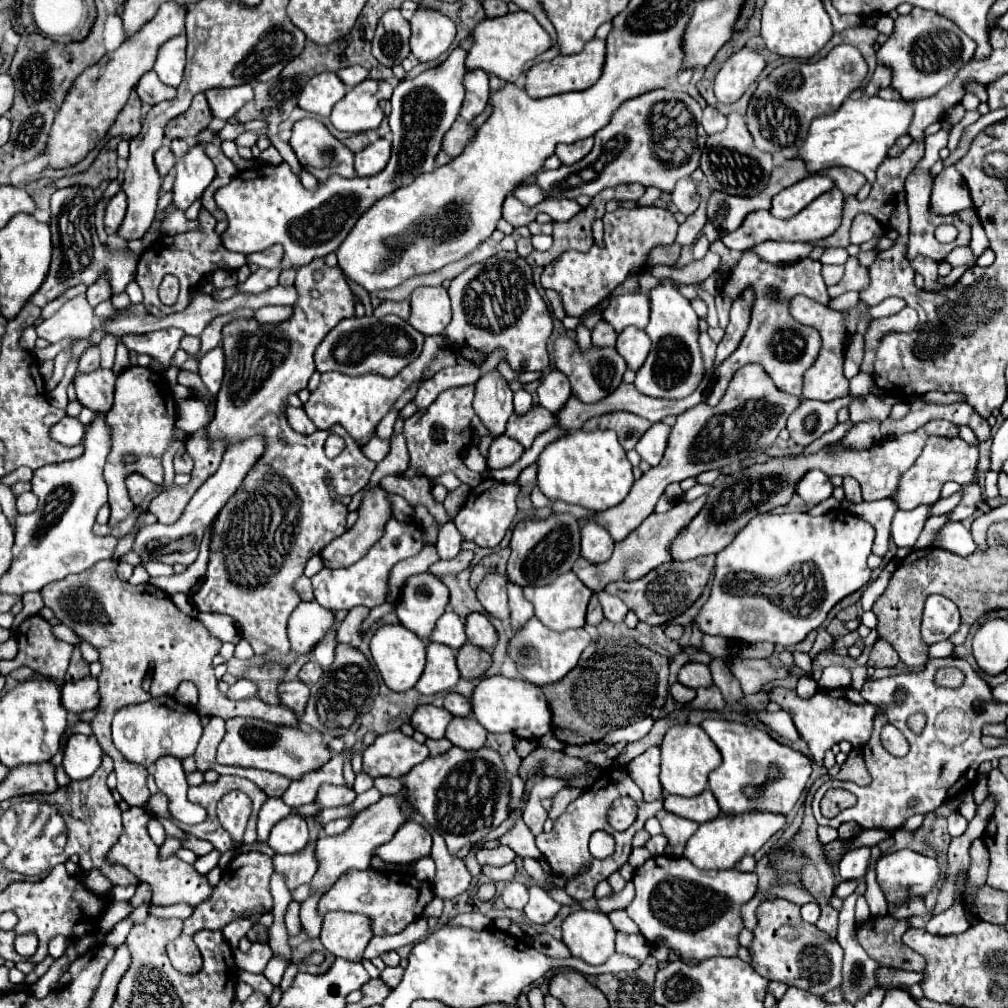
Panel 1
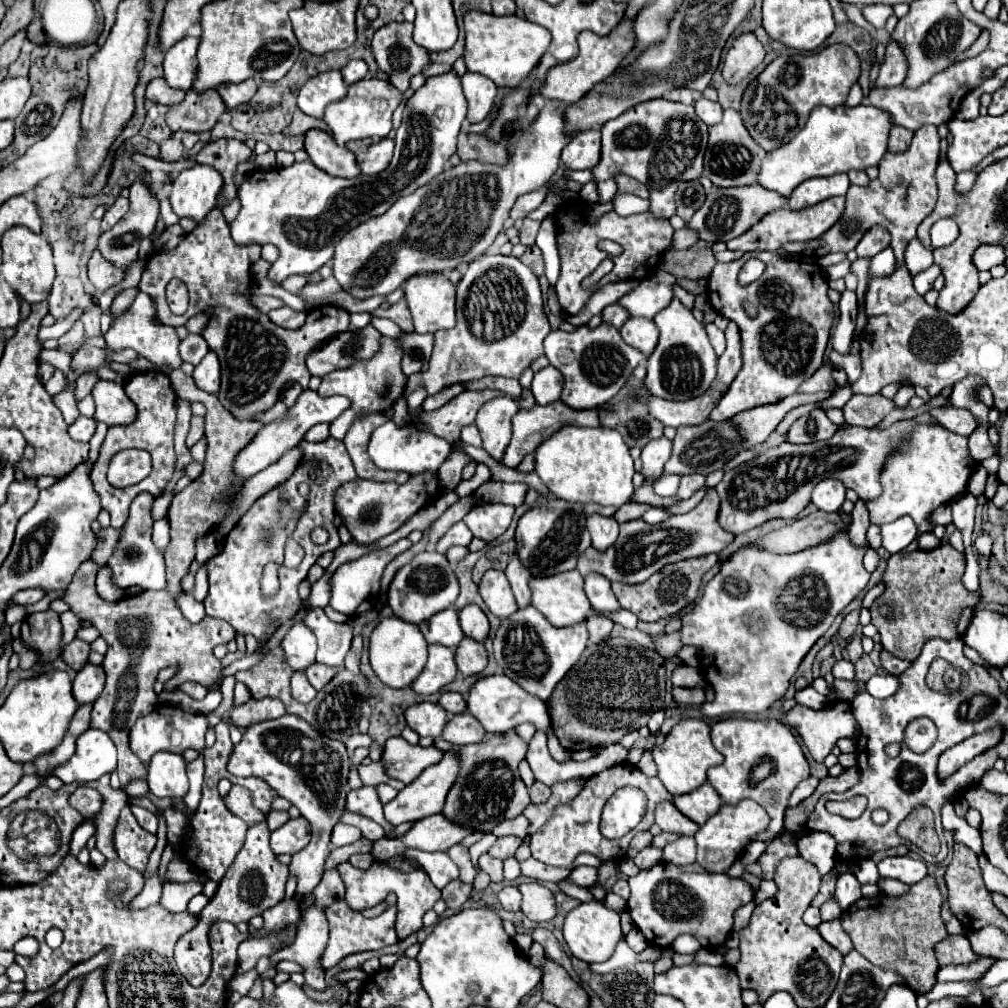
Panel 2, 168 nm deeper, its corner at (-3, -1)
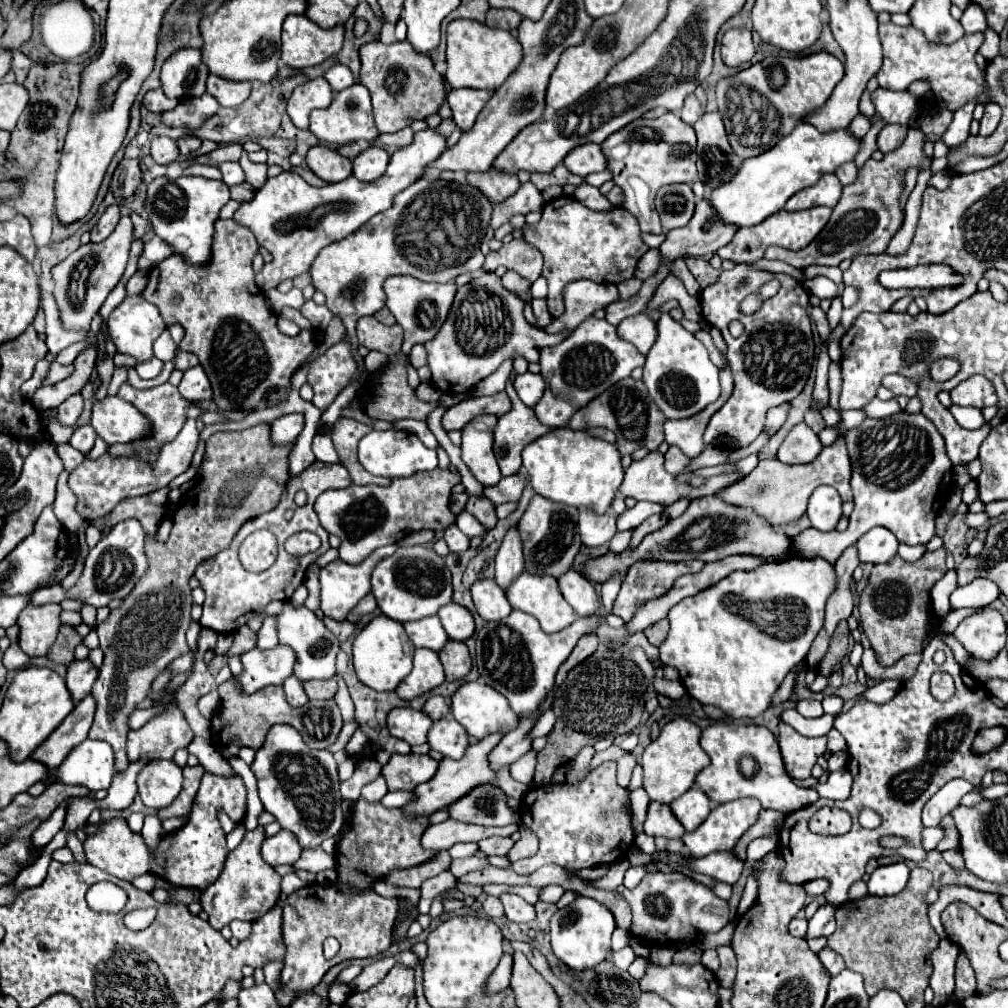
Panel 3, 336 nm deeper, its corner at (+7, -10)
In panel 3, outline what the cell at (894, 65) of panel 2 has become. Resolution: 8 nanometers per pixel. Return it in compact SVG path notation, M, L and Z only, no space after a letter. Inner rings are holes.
M885 23L879 25L879 37L883 43L883 65L877 73L879 87L889 91L905 91L913 81L929 79L937 101L951 111L961 109L973 99L977 99L983 105L991 101L985 71L981 71L973 59L975 51L985 39L985 33L965 35L963 39L959 39L959 43L935 47L933 43L927 43L927 39L923 39L923 33L915 31L913 27L897 27L893 23Z

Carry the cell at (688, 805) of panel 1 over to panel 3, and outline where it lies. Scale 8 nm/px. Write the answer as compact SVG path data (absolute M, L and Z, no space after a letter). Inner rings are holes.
M693 785L683 797L671 803L671 811L687 831L695 831L711 813L711 801L697 785Z

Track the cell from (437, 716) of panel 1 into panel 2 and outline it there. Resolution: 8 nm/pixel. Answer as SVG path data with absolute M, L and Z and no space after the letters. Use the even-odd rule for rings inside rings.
M421 702L413 704L405 710L405 720L411 730L415 730L419 736L441 736L445 724L447 724L447 712L441 710L439 704Z

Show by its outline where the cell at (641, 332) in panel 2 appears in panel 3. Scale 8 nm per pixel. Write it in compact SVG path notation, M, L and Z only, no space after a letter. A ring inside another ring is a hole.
M639 313L635 317L627 317L623 323L617 327L617 335L623 341L633 343L643 355L649 353L649 347L657 339L657 329L655 329L655 319L651 319L645 313Z

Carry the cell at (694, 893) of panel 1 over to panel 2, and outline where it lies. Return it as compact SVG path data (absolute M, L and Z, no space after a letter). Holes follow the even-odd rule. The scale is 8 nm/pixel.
M659 862L649 870L641 870L629 878L631 898L627 912L633 924L643 932L649 944L667 948L679 934L695 936L703 948L717 950L733 928L733 914L739 906L753 900L753 888L741 878L729 878L727 874L713 872L683 872L681 866Z

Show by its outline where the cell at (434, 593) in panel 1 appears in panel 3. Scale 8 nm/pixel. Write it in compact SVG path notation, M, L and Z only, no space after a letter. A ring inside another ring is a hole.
M399 547L399 551L383 559L373 571L373 595L385 617L391 617L399 623L417 621L429 615L435 615L439 607L451 603L451 573L445 567L445 561L435 555L433 549L425 547Z

